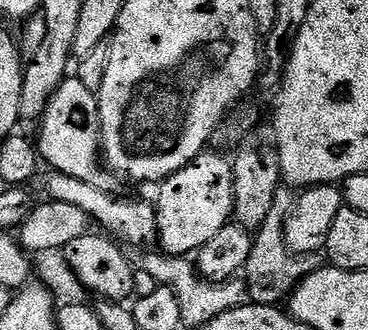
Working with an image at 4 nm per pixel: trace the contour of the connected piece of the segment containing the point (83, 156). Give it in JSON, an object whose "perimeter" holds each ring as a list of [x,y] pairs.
{"perimeter":[[[73,76],[65,77],[48,101],[44,116],[38,123],[38,154],[48,161],[53,170],[66,176],[74,176],[99,190],[111,191],[114,178],[107,169],[102,168],[100,155],[100,103],[97,95],[84,82]]]}

